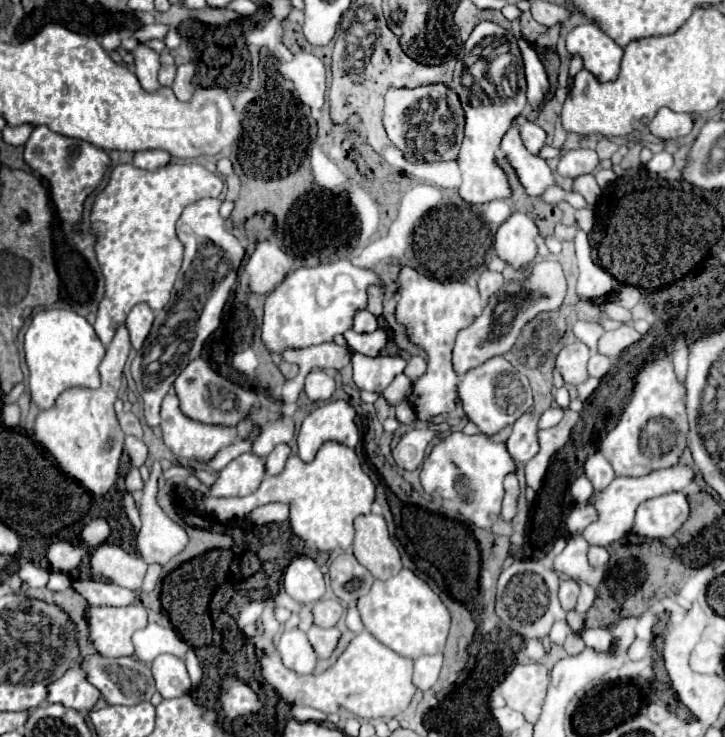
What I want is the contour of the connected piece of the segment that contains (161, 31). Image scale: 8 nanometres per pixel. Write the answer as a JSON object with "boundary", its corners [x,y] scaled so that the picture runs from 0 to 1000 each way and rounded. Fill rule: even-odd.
{"boundary":[[[201,34],[196,37],[196,53],[229,53],[232,42],[232,34]]]}

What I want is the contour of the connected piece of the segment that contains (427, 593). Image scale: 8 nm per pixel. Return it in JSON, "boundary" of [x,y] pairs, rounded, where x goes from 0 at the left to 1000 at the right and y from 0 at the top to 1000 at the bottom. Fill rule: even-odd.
{"boundary":[[[557,772],[557,777],[560,780],[549,780],[546,786],[538,783],[532,788],[516,788],[508,807],[494,813],[499,845],[524,872],[557,891],[577,894],[582,889],[607,886],[618,864],[621,832],[585,786],[579,786],[566,772]]]}

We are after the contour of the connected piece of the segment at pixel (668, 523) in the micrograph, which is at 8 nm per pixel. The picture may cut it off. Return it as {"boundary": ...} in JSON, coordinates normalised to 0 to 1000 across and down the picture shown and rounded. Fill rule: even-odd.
{"boundary":[[[921,669],[888,680],[874,704],[874,723],[913,731],[932,723],[949,704],[952,685],[943,669]]]}

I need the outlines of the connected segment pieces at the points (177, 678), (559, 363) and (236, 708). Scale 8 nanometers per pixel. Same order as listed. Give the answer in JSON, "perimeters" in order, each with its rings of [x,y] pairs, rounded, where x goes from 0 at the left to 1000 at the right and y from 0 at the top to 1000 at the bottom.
{"perimeters":[[[[221,889],[210,900],[215,935],[226,948],[248,946],[262,938],[262,919],[251,894],[240,889]]],[[[794,463],[772,474],[767,484],[767,501],[781,520],[800,522],[811,514],[811,501],[808,501],[811,487],[814,487],[814,474],[806,465]]],[[[314,919],[306,927],[306,962],[309,962],[309,973],[323,976],[331,970],[342,970],[342,967],[353,967],[361,954],[356,951],[353,940],[334,924],[326,924],[320,919]]]]}

